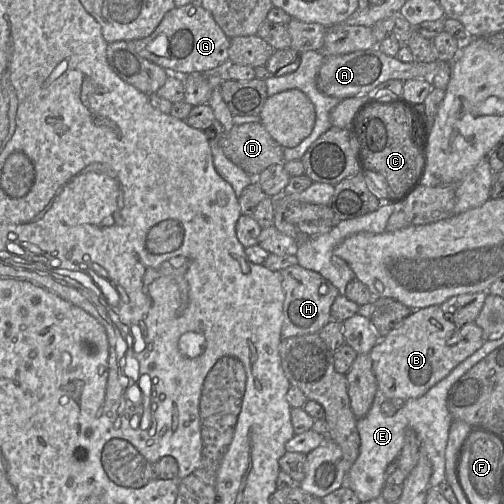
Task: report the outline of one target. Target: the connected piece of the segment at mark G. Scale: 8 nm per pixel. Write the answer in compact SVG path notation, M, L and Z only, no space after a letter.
M192 1L167 12L150 36L130 40L128 43L132 43L140 56L166 70L191 74L208 72L228 65L230 41L212 14L204 9L199 1Z

